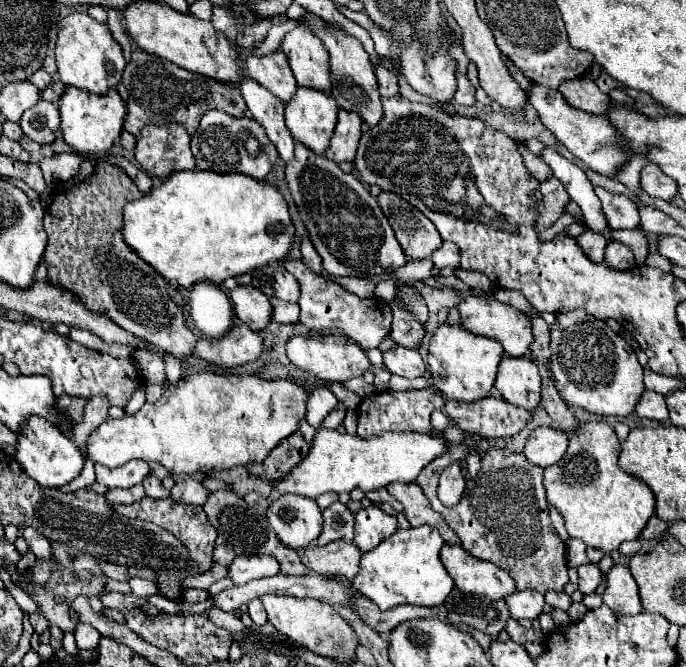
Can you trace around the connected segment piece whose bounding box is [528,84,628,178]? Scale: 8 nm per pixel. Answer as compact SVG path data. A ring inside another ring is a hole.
M532 84L528 90L530 104L536 108L546 130L554 134L554 138L564 144L576 158L580 158L588 168L598 174L614 176L618 166L628 160L620 148L616 148L616 128L606 120L606 116L588 116L588 112L576 112L576 108L568 108L558 90L544 88L544 84Z

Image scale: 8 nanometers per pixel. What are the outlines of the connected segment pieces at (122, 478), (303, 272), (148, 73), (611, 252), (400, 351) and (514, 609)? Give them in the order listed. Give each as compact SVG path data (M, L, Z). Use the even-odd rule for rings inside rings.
M132 460L124 464L122 468L104 468L102 464L96 464L96 482L108 486L108 488L130 488L134 484L140 484L150 474L150 466L142 460Z
M286 260L284 268L300 282L300 300L298 300L300 310L302 310L300 322L308 330L330 330L330 328L342 330L346 336L350 336L364 350L378 348L382 338L390 334L392 312L386 302L376 300L376 298L360 300L358 296L350 294L334 280L326 280L326 278L314 274L312 270L308 270L306 264L300 260Z
M138 48L132 52L132 60L126 64L124 86L128 88L130 94L126 102L124 130L128 130L134 136L138 136L142 126L146 124L168 124L168 122L178 122L186 128L188 134L194 134L200 124L200 118L208 110L218 108L232 116L242 116L246 110L244 98L240 96L236 84L228 84L196 72L188 72L164 58L146 54Z
M610 240L608 246L606 246L606 258L604 258L604 262L608 266L616 268L616 270L632 270L636 266L634 252L628 246L624 246L620 242L614 242L614 240Z
M394 346L384 352L384 366L390 374L398 374L402 378L418 378L426 370L420 352L404 346Z
M516 590L512 596L506 596L504 602L508 604L510 616L514 620L534 620L542 614L544 594L536 590Z

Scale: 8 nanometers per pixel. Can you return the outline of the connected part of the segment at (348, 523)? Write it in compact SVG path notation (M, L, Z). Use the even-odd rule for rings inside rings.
M334 502L322 514L324 514L324 528L316 540L320 546L334 540L346 540L346 542L354 540L354 514L342 502Z

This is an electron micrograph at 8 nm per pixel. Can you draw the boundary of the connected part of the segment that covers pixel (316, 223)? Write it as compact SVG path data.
M296 142L294 158L286 164L286 180L310 232L310 240L332 276L378 278L406 264L406 256L382 214L378 200L370 196L358 178L344 174L336 162L314 154L304 144Z

